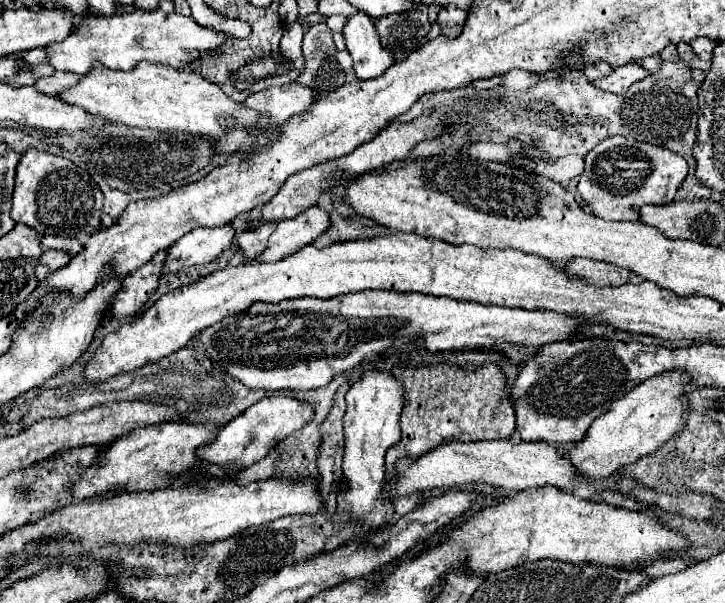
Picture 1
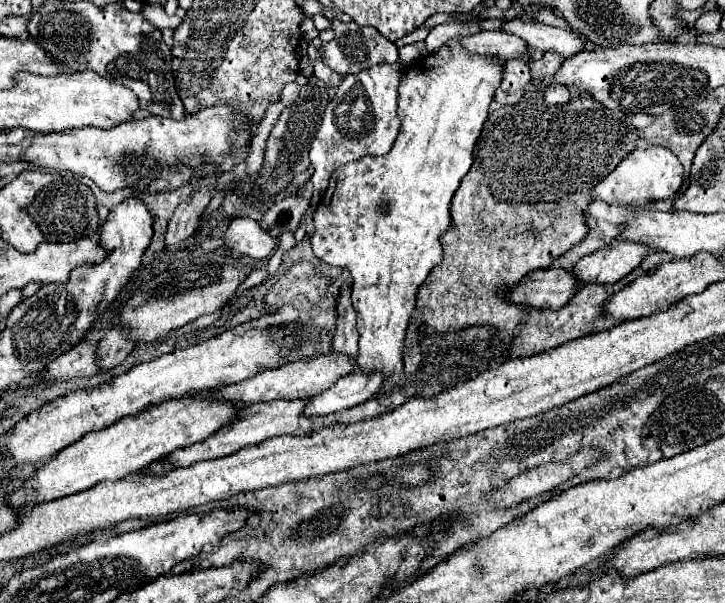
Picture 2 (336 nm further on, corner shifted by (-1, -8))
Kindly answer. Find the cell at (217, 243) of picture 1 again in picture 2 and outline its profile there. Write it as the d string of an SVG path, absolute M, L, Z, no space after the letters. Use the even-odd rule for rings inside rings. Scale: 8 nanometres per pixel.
M235 217L229 223L229 229L223 239L227 241L227 247L233 253L249 255L255 259L269 257L277 247L277 239L273 239L267 231L261 229L257 221L249 217Z

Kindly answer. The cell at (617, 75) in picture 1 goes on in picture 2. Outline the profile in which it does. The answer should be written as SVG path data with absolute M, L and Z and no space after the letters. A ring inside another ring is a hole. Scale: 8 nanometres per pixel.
M555 83L553 87L547 87L543 91L543 99L545 99L547 105L565 105L565 103L569 103L571 93L569 93L567 87L561 87L561 85Z

